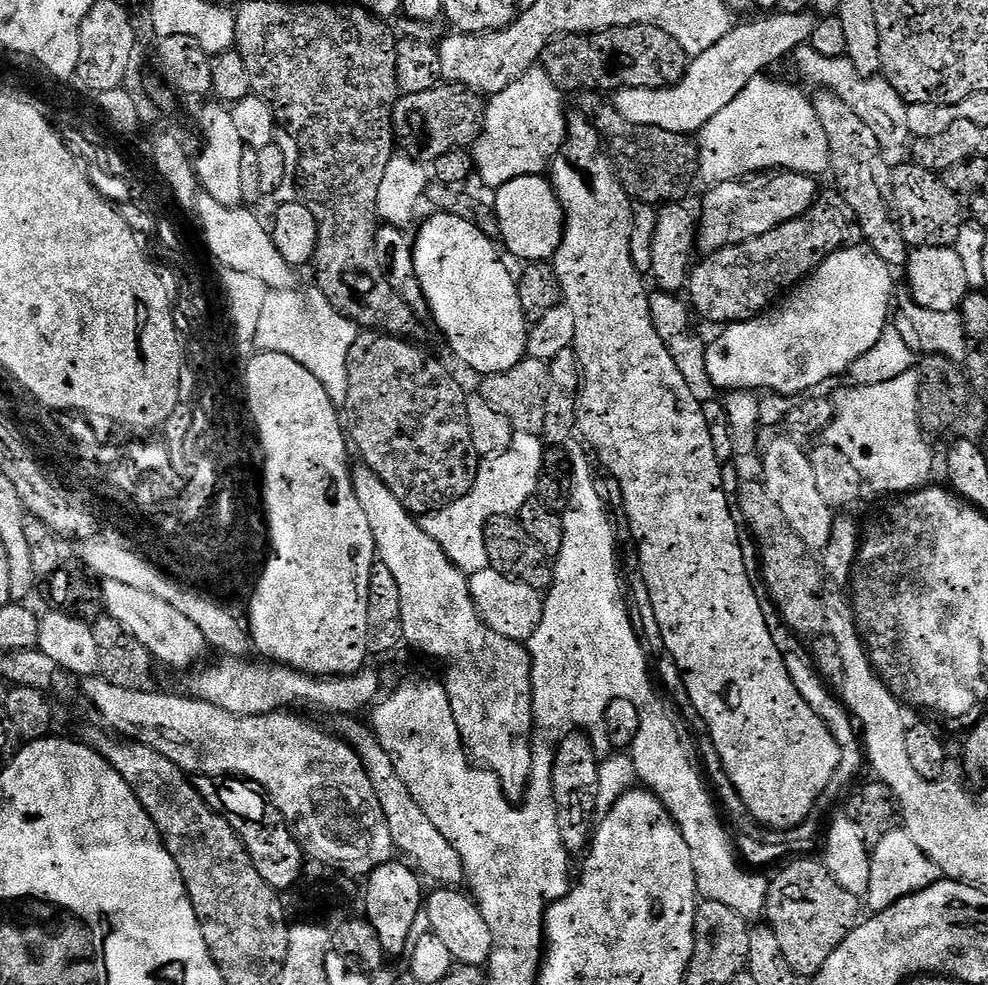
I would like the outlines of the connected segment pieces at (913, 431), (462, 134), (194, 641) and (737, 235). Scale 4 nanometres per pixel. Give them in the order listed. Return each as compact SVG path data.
M908 373L906 376L901 376L899 374L896 378L891 379L889 382L881 382L879 384L862 386L862 387L851 387L843 386L836 393L831 393L830 399L834 410L836 411L836 416L830 422L826 433L828 433L831 439L830 446L833 444L840 445L840 448L844 449L844 452L848 452L848 456L852 456L852 460L856 460L856 468L860 468L860 472L864 472L869 479L872 480L874 484L880 486L880 488L891 488L894 494L907 494L917 488L925 487L929 483L928 475L932 472L932 444L930 441L924 437L926 433L925 426L915 423L916 421L916 377Z
M441 82L435 88L422 90L422 94L401 95L394 106L392 131L407 155L431 162L450 154L450 150L475 144L484 125L485 107L485 97L474 89Z
M104 580L102 584L102 608L109 616L113 616L131 635L142 642L149 654L162 665L169 664L172 668L188 668L199 665L205 659L204 652L209 651L206 638L194 622L186 618L167 602L154 598L136 587L125 583Z
M780 170L764 179L768 178L769 180L764 180L761 184L747 184L749 181L744 178L727 180L721 184L711 185L707 189L708 193L700 204L700 212L698 208L698 248L701 253L711 254L726 246L745 244L750 238L770 234L778 226L804 216L815 204L818 187L816 188L817 181L813 177L806 176L802 172Z

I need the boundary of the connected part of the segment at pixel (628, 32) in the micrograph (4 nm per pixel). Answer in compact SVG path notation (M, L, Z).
M635 24L625 28L608 28L605 32L557 36L555 40L545 46L539 63L546 70L546 74L550 74L550 82L554 82L554 86L558 86L561 93L615 94L622 88L669 88L674 86L684 77L690 57L682 50L682 46L678 46L678 42L674 42L674 38L670 38L670 34L666 34L666 30Z

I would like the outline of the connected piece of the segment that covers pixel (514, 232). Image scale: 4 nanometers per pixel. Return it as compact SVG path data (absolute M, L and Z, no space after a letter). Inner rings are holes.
M543 175L514 178L514 182L506 182L506 186L495 189L494 196L502 244L523 262L551 261L564 233L564 211L551 183Z

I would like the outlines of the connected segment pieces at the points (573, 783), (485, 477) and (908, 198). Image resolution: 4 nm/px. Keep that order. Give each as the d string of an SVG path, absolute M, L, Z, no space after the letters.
M573 730L561 739L556 746L554 762L552 763L552 789L554 790L554 802L558 814L558 834L562 834L562 842L569 854L583 853L589 847L594 835L594 825L598 820L596 803L598 802L598 770L600 769L601 757L588 739L585 733Z
M513 431L508 449L496 456L487 457L476 469L476 481L470 494L466 494L458 502L442 510L423 517L422 523L426 534L430 534L430 538L434 538L438 546L442 546L444 553L461 570L471 574L489 568L484 541L486 522L490 522L490 518L495 516L511 516L519 513L519 508L521 511L528 501L536 496L545 451L546 445L540 436Z
M911 162L895 165L892 168L890 200L906 242L913 249L950 248L955 245L962 223L960 200L937 173Z

